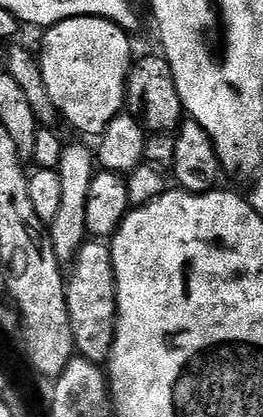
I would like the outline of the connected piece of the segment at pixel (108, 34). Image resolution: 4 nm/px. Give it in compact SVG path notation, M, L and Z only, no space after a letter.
M72 17L44 30L39 60L43 71L43 83L47 83L47 95L55 103L58 114L73 129L78 129L85 137L100 138L101 132L116 117L122 116L126 108L125 86L129 83L129 70L133 68L135 52L129 42L130 34L115 23L102 17Z

